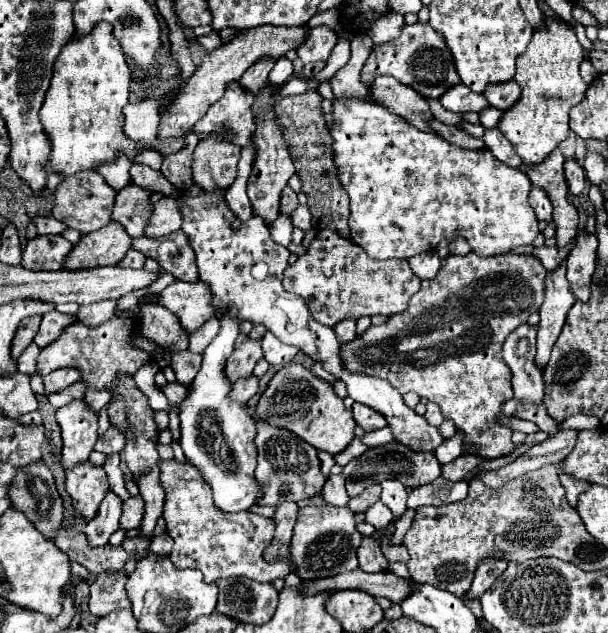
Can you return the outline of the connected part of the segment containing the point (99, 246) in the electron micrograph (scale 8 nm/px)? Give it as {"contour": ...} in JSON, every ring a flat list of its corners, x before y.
{"contour":[[111,221,93,233,81,237,81,241,69,251,63,267,65,269,87,269,101,265,117,265,125,253,131,249,131,237]]}

